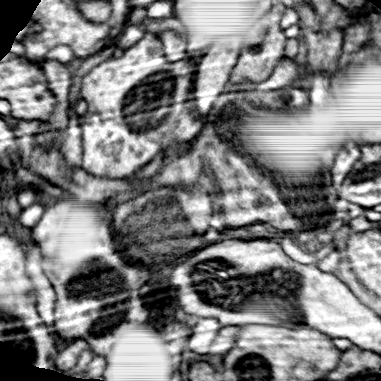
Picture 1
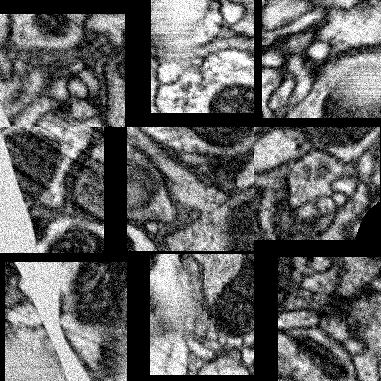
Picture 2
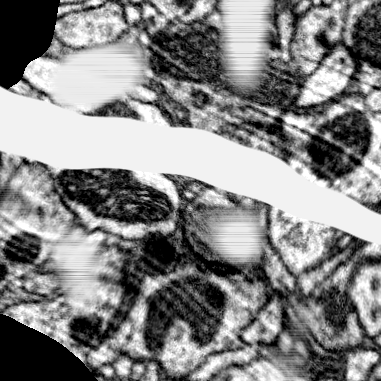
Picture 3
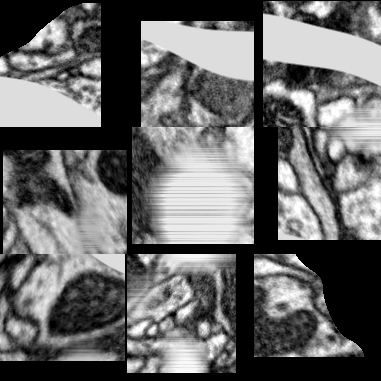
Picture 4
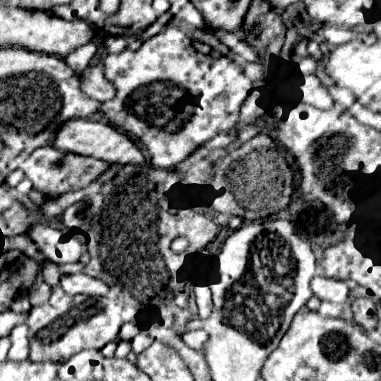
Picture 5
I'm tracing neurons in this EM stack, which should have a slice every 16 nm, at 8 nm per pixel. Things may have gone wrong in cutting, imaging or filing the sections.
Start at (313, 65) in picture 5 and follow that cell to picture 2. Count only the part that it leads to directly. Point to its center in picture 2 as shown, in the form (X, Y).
(76, 88)

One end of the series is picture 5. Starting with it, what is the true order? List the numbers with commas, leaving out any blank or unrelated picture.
5, 3, 1, 4, 2

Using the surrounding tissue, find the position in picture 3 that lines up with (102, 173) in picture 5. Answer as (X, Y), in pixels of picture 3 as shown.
(297, 69)

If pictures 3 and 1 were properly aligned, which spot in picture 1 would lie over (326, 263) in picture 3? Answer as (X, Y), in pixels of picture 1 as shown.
(76, 131)

